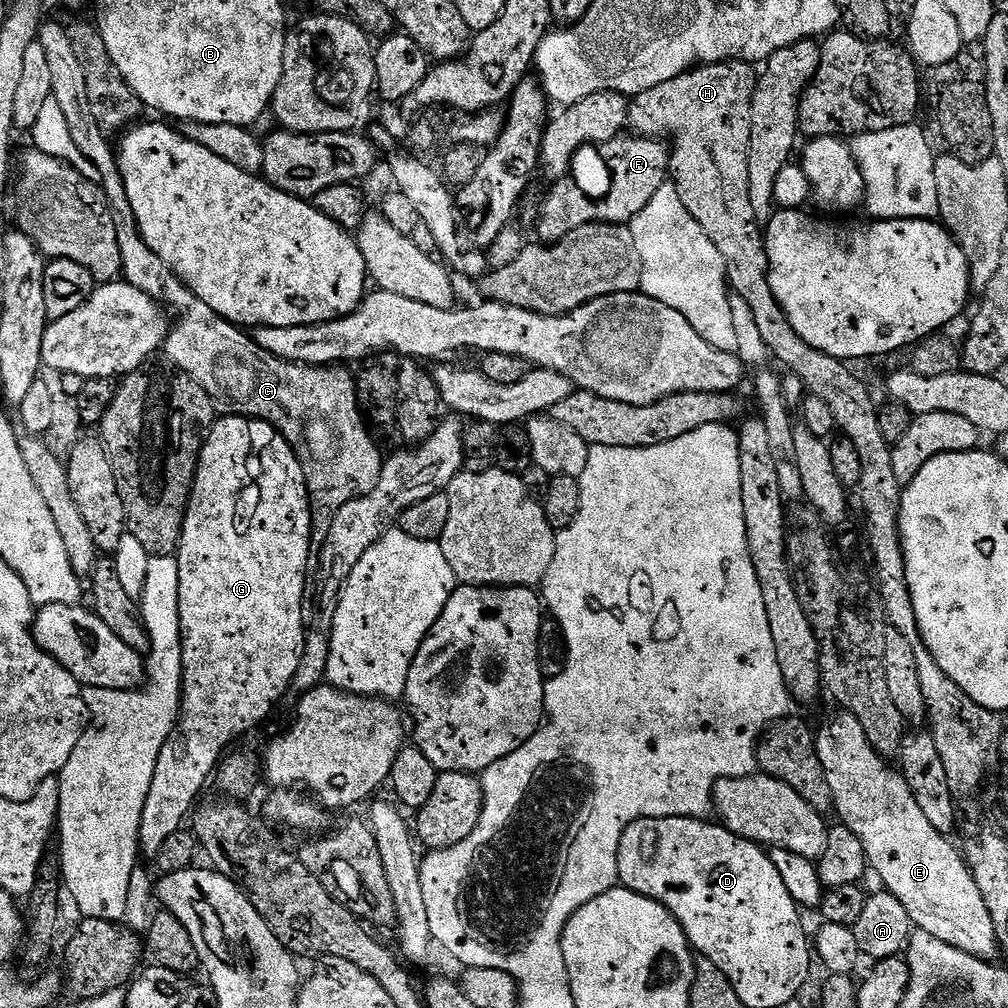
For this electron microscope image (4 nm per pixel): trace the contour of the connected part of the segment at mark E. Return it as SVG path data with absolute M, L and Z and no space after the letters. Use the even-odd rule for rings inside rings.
M840 710L832 725L824 724L815 733L818 758L822 762L822 770L826 774L826 782L830 782L830 794L837 812L839 823L845 824L862 842L866 850L869 869L880 875L885 889L906 906L906 914L910 914L913 925L926 934L934 934L938 942L946 942L946 946L954 946L966 954L976 956L980 960L991 961L992 955L998 952L994 918L990 918L990 910L986 910L986 901L982 899L982 890L978 890L978 882L974 882L968 861L951 844L949 837L943 832L934 830L930 822L922 815L918 802L914 802L914 794L910 794L910 786L903 775L895 767L891 768L885 757L878 755L874 746L866 738L866 730L862 730L862 722L854 718L847 710Z

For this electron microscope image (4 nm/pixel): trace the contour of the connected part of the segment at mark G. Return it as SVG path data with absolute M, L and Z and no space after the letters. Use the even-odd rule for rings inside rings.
M224 414L217 419L212 425L212 429L208 431L208 435L204 438L204 448L200 451L200 461L196 467L196 477L194 478L194 486L192 487L192 497L188 499L188 509L184 515L184 529L182 530L182 538L180 546L176 549L174 555L178 562L178 614L180 615L180 629L182 630L182 670L184 671L184 687L182 689L182 699L180 701L180 717L176 720L174 730L170 734L170 738L166 738L166 746L162 746L162 754L158 754L158 766L154 766L154 782L150 782L150 794L146 794L146 806L142 806L142 822L140 823L140 850L141 853L148 858L155 858L158 850L162 850L162 845L166 843L166 838L170 838L170 834L181 831L185 827L186 821L193 815L194 809L197 807L198 801L201 799L200 791L213 779L214 773L222 759L229 751L231 740L236 740L239 736L247 734L251 728L262 723L264 719L272 712L272 707L283 698L289 695L292 679L294 674L298 674L298 662L302 658L302 650L304 649L304 634L306 626L302 622L302 598L304 597L304 583L308 580L310 571L310 557L313 555L310 550L310 542L312 541L312 511L310 510L310 502L308 501L308 487L306 486L306 478L304 471L300 465L300 459L294 454L294 450L286 442L283 434L277 430L273 424L268 424L265 420L254 420L251 416L233 416Z

